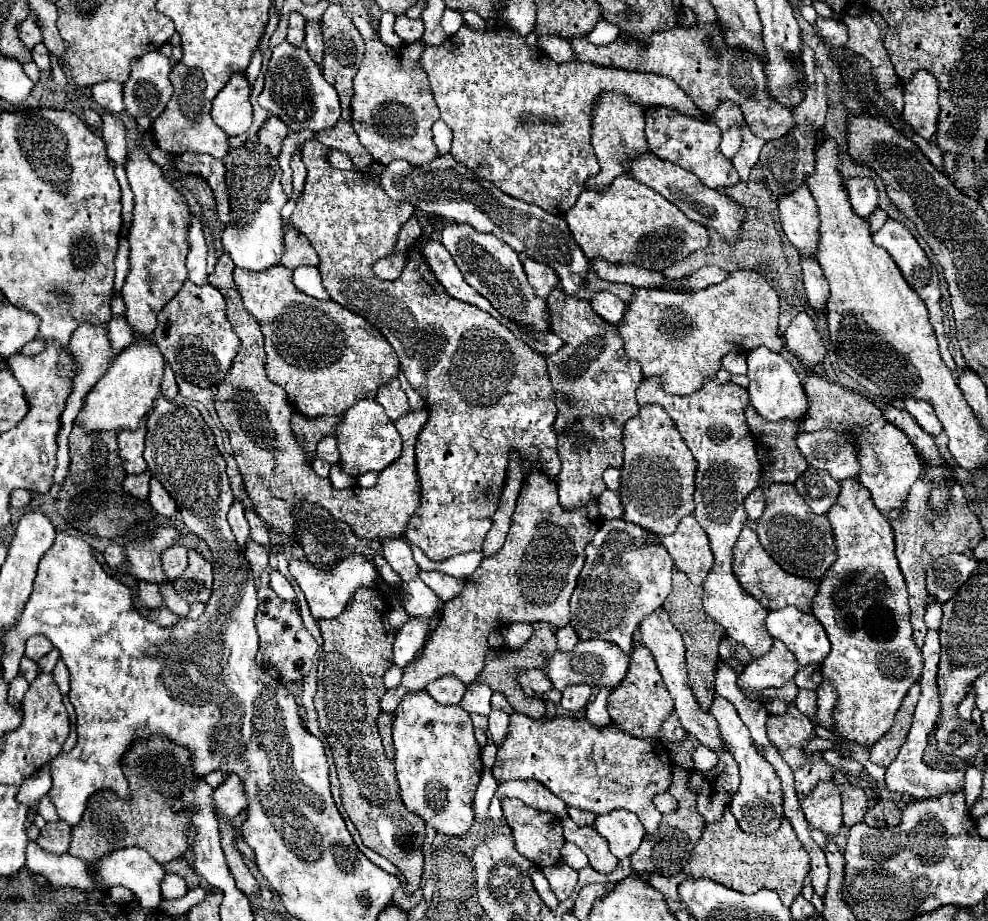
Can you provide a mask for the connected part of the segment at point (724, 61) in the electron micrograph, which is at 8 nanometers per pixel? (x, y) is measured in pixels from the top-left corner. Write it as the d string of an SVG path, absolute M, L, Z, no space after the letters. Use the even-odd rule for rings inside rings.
M676 26L672 30L654 32L648 46L642 46L632 38L626 40L618 38L612 44L594 46L588 42L586 36L572 38L570 44L576 62L592 62L598 66L612 66L612 68L636 70L636 72L656 72L672 78L707 115L712 115L720 100L730 100L740 106L752 134L764 140L776 140L780 136L786 136L794 128L792 112L786 106L780 106L778 102L772 102L772 98L768 98L768 88L764 86L762 62L746 50L728 48L724 44L720 26L704 26L704 28ZM706 34L712 34L712 42L716 42L716 50L720 46L718 56L714 56L712 44L704 42Z

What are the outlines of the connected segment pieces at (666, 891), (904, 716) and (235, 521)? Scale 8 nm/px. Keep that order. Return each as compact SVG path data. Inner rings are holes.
M680 872L680 874L676 874L676 876L670 876L670 878L664 878L664 876L660 876L658 873L653 873L652 876L648 878L648 882L650 882L650 886L654 886L658 892L662 892L664 898L668 898L668 900L680 900L676 888L678 888L678 884L680 884L682 880L686 880L686 878L688 878L688 876L686 876L684 872Z
M914 684L908 692L908 696L904 698L900 710L896 712L894 718L894 726L890 732L886 732L872 748L870 748L870 762L878 764L878 766L890 766L890 762L896 758L896 752L900 750L900 746L904 744L904 738L910 730L910 722L912 722L912 714L916 708L916 702L920 698L920 686Z
M234 500L232 508L230 508L230 512L228 512L228 522L230 522L232 532L234 532L234 536L236 536L236 542L238 542L240 546L244 546L244 544L246 544L246 538L248 538L248 534L250 534L250 528L248 528L248 522L246 522L246 518L244 518L244 508L242 508L242 504L240 504L238 500Z

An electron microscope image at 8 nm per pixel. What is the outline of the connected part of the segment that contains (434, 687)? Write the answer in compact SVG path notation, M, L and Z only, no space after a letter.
M446 676L440 680L434 680L432 684L428 684L428 694L443 705L457 704L457 700L461 700L467 687L456 677Z

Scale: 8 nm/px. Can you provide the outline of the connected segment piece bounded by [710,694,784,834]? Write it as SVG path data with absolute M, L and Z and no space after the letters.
M716 694L714 700L712 700L712 706L710 706L710 712L718 722L718 728L720 728L724 742L728 742L730 754L734 754L734 760L740 766L740 788L730 802L730 812L734 814L734 818L738 820L738 824L744 832L750 832L750 834L772 834L772 832L776 832L778 826L784 820L780 778L776 776L770 762L766 762L766 758L750 742L752 738L748 734L748 728L744 726L744 722L736 714L736 708L726 698L720 698Z

